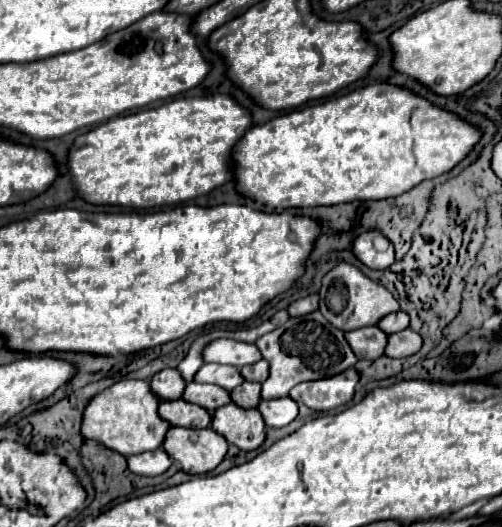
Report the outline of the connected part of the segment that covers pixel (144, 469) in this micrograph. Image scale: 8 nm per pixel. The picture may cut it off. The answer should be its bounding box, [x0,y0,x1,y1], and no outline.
[127,448,171,476]

